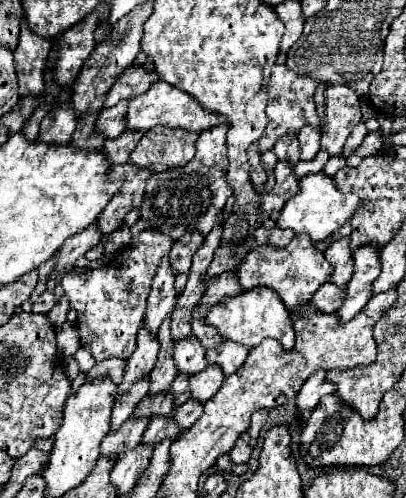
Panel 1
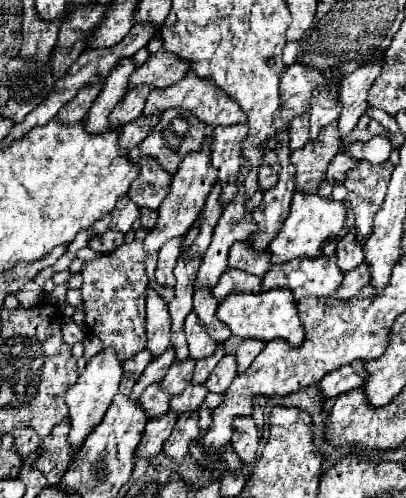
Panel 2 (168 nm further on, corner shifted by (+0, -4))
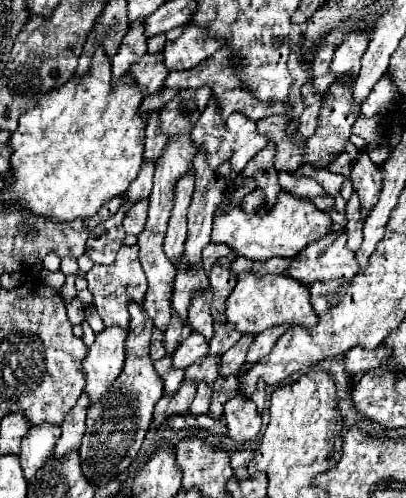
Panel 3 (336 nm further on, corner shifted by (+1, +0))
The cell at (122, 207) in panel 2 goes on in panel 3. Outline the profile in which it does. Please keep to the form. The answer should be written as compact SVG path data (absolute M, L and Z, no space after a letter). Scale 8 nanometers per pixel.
M143 163L141 165L141 171L139 171L137 179L125 191L123 205L125 203L135 203L135 201L141 201L141 199L147 199L149 197L151 185L153 185L153 169L155 169L153 163Z

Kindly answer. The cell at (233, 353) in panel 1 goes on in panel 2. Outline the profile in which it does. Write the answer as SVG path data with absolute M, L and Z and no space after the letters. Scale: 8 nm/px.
M230 337L224 345L226 353L236 355L238 361L238 373L244 373L252 361L258 357L258 353L264 349L266 341L264 339L238 339L238 337Z

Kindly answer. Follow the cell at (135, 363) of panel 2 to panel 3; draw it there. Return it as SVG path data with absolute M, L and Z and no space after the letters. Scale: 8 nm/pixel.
M153 329L153 335L151 335L151 359L157 361L165 355L165 347L163 347L163 333L159 329Z

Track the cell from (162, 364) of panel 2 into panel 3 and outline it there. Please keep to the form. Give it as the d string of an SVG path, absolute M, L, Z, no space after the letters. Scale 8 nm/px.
M171 313L171 321L169 321L169 327L163 335L163 345L165 345L165 357L171 357L173 351L177 349L177 343L181 343L183 339L187 339L191 335L191 329L187 323L183 323L177 313Z

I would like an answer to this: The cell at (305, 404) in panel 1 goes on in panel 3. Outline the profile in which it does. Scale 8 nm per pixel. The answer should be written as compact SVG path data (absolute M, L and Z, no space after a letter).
M355 347L353 351L349 351L345 357L343 357L343 363L345 363L345 371L349 377L357 379L359 375L367 373L367 371L373 371L381 365L385 365L389 361L389 353L385 351L385 347L377 347L373 351L363 351L363 347Z

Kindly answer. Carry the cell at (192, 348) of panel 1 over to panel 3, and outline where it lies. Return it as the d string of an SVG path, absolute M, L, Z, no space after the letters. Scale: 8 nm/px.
M211 291L195 297L193 303L189 305L189 319L187 319L191 331L201 333L207 341L211 341L213 337L213 319L209 313L209 303L211 303Z

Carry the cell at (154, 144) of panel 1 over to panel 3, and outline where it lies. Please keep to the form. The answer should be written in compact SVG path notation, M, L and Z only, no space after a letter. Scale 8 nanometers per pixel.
M201 87L197 91L185 89L179 91L175 99L169 101L159 113L161 131L167 135L167 139L189 133L195 127L197 119L201 117L209 99L211 99L209 87Z

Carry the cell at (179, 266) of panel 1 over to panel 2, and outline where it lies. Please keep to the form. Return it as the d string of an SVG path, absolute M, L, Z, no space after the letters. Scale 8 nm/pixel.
M214 183L210 195L208 195L208 201L206 201L206 207L202 209L202 215L198 217L200 221L200 233L194 241L194 245L188 249L188 253L200 253L204 255L206 253L206 247L210 245L210 239L212 239L212 233L214 233L214 227L218 223L218 219L222 217L222 201L220 201L220 195L222 195L222 185L220 183Z

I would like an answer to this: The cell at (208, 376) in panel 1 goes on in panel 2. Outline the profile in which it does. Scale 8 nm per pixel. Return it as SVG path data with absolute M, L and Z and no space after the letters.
M224 355L220 359L220 363L214 367L212 375L208 377L206 387L210 391L214 391L214 393L224 393L230 387L232 379L236 375L238 375L238 371L236 371L236 357L234 355Z

